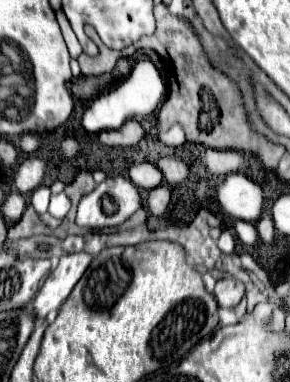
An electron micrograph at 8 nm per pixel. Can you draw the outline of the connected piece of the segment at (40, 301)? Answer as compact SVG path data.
M84 251L60 257L58 267L46 277L44 285L40 287L34 299L34 315L38 319L46 317L50 311L58 309L66 301L72 287L78 283L78 279L88 269L90 261L92 261L92 255Z

